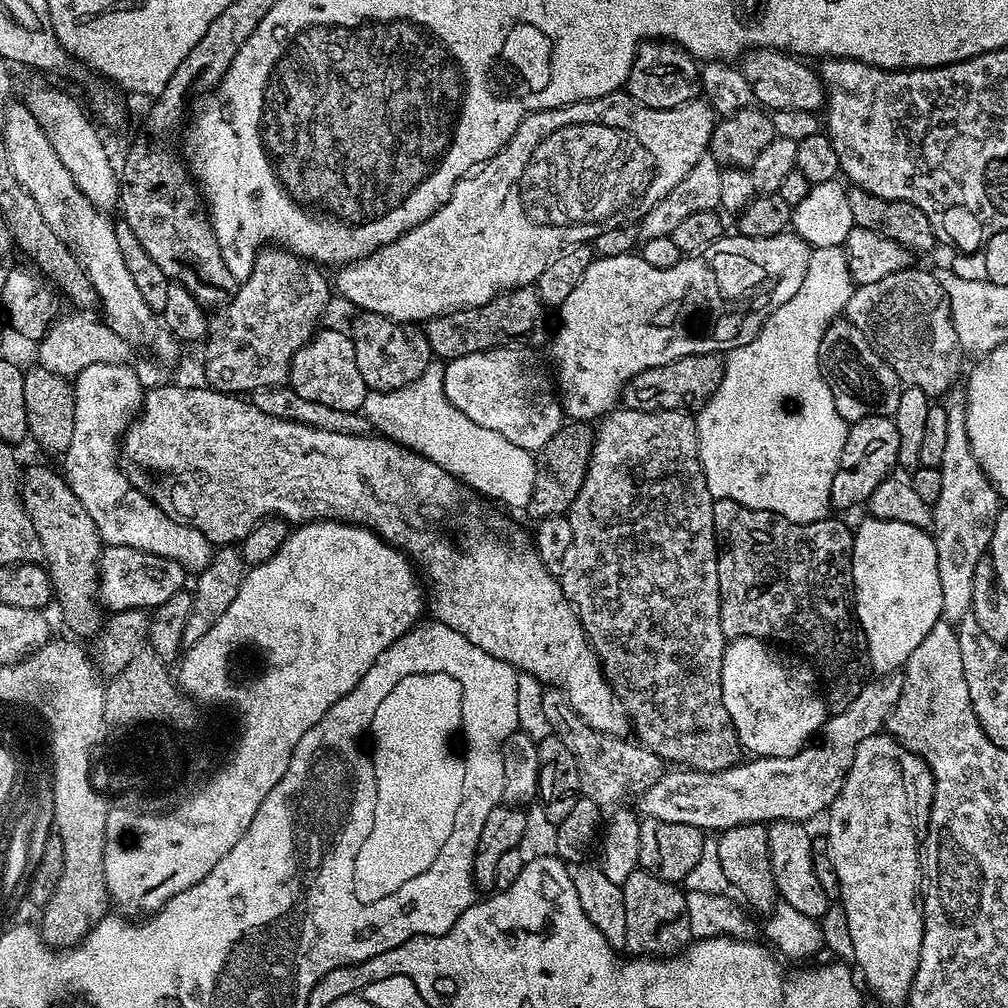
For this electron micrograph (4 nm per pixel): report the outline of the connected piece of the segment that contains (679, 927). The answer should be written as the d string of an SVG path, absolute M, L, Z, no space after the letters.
M638 870L626 878L622 887L626 902L624 944L632 951L629 953L640 958L663 958L675 956L688 947L693 934L687 920L687 898L673 881L654 878L654 874Z

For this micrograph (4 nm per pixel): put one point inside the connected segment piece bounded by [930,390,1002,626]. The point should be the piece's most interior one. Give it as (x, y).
(963, 519)

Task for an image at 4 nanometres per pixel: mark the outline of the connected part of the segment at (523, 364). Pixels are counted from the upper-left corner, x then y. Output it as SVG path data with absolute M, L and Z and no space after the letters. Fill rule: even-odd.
M528 346L491 348L485 352L466 354L462 358L447 361L444 364L444 393L450 406L466 414L470 422L486 430L494 430L494 434L502 434L506 442L514 442L514 446L522 446L522 450L535 454L542 446L546 446L546 442L550 442L550 438L554 438L560 425L565 423L566 417L554 391L549 369L547 372L543 362L532 352L535 351Z

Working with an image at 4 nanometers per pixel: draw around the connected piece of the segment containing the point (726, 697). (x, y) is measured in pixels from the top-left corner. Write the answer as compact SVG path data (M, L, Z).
M743 636L727 641L722 658L722 702L734 722L741 749L745 753L752 752L748 754L756 758L782 758L798 754L819 733L830 712L821 689L820 692L816 689L817 673L811 667L808 669L806 665L799 664L788 656L779 656L772 648L775 647L767 640Z

